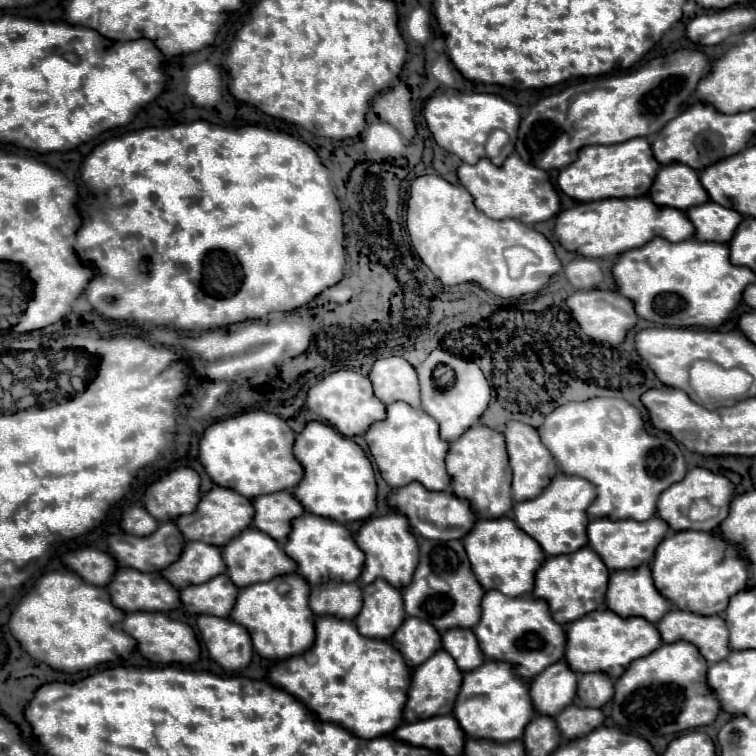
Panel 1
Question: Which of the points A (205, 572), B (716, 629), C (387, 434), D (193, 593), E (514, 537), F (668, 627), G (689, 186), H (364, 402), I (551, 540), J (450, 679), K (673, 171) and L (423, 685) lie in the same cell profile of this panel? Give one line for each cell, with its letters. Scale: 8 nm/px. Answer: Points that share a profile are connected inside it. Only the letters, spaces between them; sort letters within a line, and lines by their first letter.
A
B F
C
D
E
G K
H
I
J L

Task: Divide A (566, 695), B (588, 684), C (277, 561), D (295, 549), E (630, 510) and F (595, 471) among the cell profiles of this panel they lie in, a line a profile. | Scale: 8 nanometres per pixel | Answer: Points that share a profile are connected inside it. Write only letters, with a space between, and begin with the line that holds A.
A
B
C
D
E F

